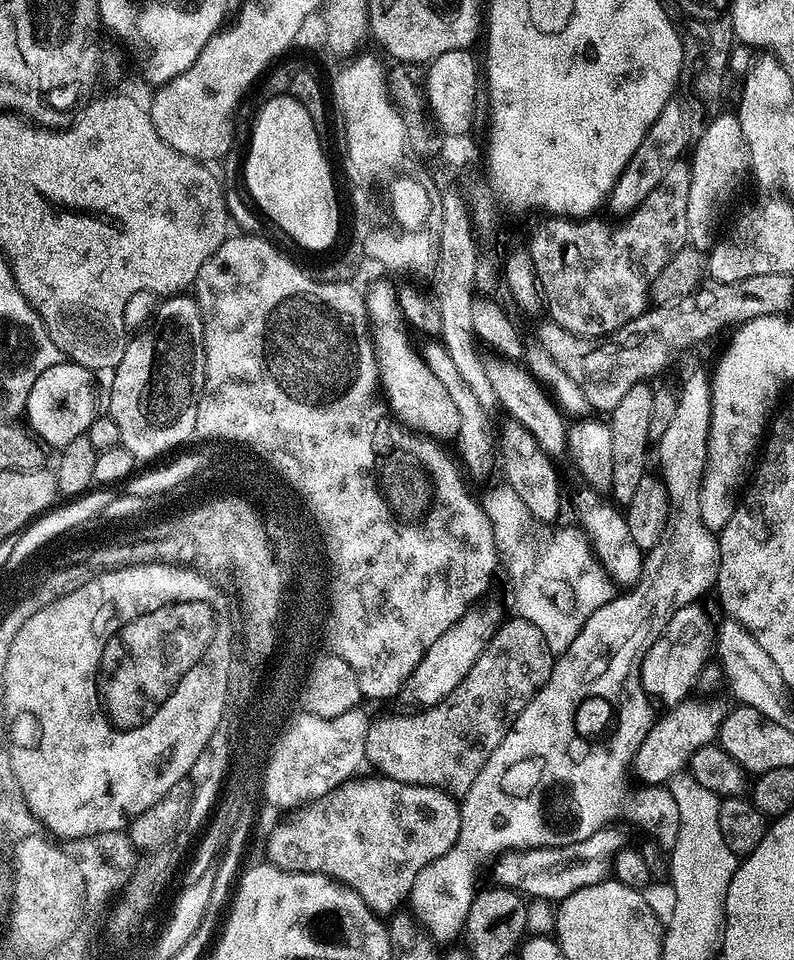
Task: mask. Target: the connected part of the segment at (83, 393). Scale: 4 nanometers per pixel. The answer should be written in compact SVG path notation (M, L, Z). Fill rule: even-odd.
M61 362L50 366L50 370L42 370L38 382L34 382L28 394L28 401L23 410L26 421L36 425L36 429L44 433L56 449L59 444L65 447L74 442L74 438L85 435L98 415L92 376L93 369L83 368L80 364L71 362Z

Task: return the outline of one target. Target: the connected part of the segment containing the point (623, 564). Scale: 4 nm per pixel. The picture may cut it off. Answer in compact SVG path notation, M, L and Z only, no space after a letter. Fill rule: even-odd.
M583 487L572 496L572 508L578 520L577 527L587 537L593 555L609 579L619 587L635 587L641 578L644 554L630 535L627 517L615 505L608 502L606 504L597 489Z

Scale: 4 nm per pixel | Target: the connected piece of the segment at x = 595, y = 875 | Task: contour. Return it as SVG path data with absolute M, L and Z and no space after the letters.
M616 826L602 827L590 834L590 838L574 842L570 846L501 852L491 861L491 883L502 888L512 888L528 898L549 902L562 901L586 886L601 884L609 879L612 862L626 844L626 840L620 837L619 830L612 827Z

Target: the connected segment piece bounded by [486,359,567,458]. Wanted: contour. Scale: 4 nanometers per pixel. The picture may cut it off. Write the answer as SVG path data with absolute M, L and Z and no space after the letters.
M489 359L486 366L487 377L499 407L504 408L517 425L533 436L542 454L550 458L560 455L563 457L567 453L567 423L561 409L553 402L541 383L519 363L516 365L506 360Z

